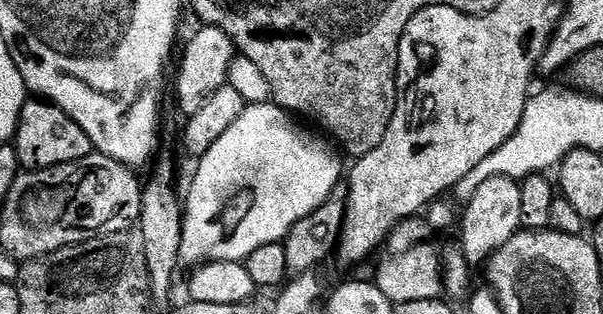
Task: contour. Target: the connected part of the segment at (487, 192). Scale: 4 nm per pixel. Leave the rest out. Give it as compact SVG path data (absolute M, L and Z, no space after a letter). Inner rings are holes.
M505 176L490 178L482 182L478 190L466 201L462 212L459 247L463 248L469 264L487 265L489 258L497 252L510 238L522 228L522 190L519 183ZM464 220L464 225L463 224Z

